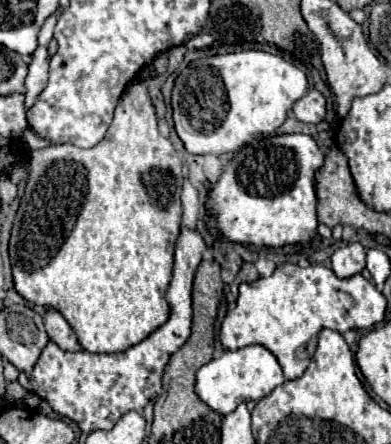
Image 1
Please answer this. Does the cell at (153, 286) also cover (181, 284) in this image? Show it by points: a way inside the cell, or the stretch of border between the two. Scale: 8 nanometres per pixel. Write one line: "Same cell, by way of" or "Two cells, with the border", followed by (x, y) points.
Two cells, with the border (162, 325), (168, 321), (171, 312), (170, 304), (166, 300), (166, 292), (173, 278), (175, 245)

